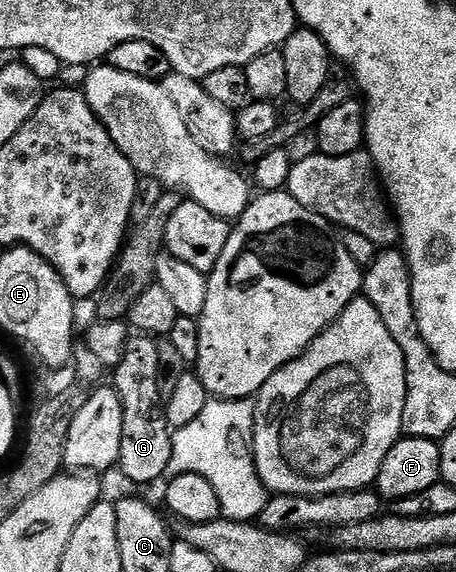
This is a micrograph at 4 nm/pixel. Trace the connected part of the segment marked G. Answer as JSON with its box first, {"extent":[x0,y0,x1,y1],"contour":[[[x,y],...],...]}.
{"extent":[113,336,173,486],"contour":[[[135,336],[127,343],[125,352],[121,356],[121,364],[113,367],[113,385],[121,396],[121,404],[125,412],[125,428],[121,432],[121,452],[119,453],[118,469],[123,469],[123,474],[131,482],[139,486],[147,486],[159,477],[164,477],[169,468],[171,459],[171,435],[173,433],[167,424],[164,403],[160,401],[157,390],[157,350],[158,344],[154,337]]]}

